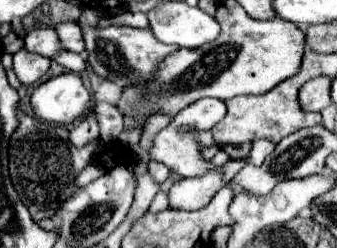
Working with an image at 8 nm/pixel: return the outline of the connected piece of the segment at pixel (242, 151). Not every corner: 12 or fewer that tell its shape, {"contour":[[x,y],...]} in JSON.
{"contour":[[252,143],[226,145],[223,150],[232,158],[248,155]]}

